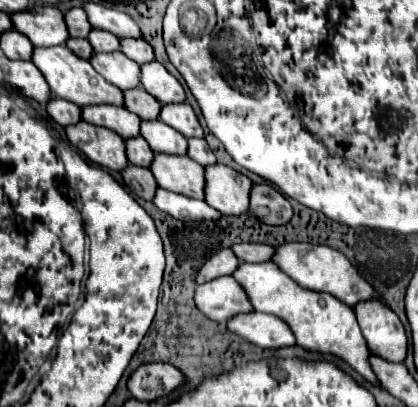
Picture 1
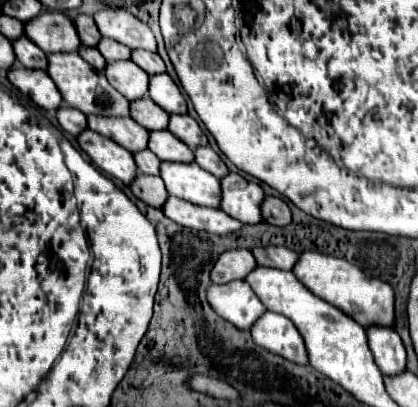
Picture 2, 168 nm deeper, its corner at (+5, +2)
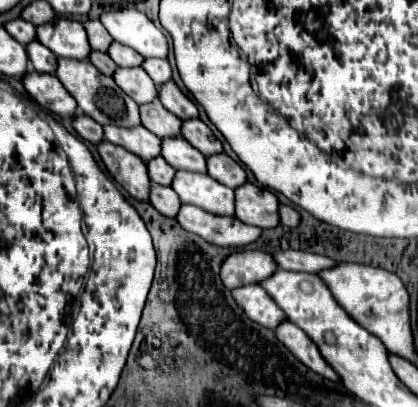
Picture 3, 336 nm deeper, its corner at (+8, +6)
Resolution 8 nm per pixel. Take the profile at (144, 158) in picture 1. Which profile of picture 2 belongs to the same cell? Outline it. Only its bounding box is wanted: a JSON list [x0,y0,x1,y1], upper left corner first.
[133,150,159,174]

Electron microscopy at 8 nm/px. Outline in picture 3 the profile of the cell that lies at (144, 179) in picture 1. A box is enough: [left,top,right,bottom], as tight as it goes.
[150,186,180,218]

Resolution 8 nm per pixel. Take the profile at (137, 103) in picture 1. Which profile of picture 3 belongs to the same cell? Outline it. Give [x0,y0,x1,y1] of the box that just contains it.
[140,100,182,138]

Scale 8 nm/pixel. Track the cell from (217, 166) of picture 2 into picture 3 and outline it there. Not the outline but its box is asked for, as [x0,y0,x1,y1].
[208,154,246,190]

